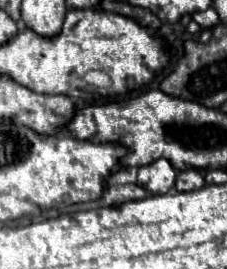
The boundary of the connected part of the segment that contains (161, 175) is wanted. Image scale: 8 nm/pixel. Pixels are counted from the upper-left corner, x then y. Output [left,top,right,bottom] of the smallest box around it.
[138,159,176,195]

